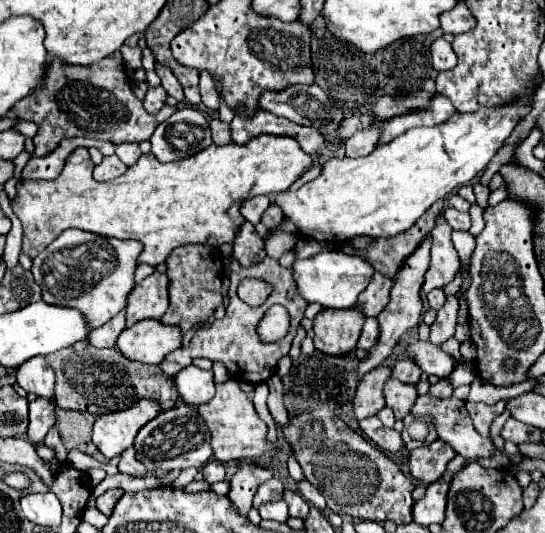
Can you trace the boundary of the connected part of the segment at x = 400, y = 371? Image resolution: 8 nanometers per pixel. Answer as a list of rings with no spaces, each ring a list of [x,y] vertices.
[[[398,359],[392,367],[392,377],[400,379],[402,383],[416,385],[420,381],[420,375],[422,375],[422,369],[412,359]]]

